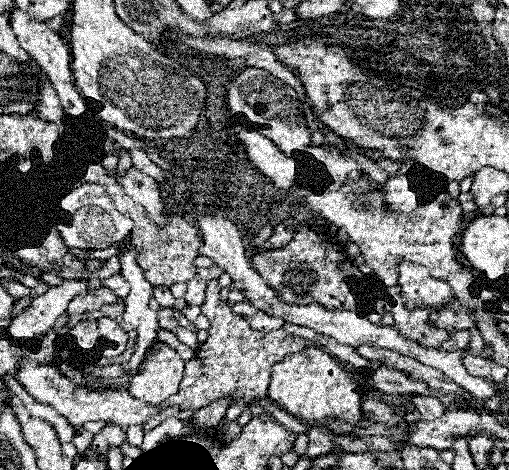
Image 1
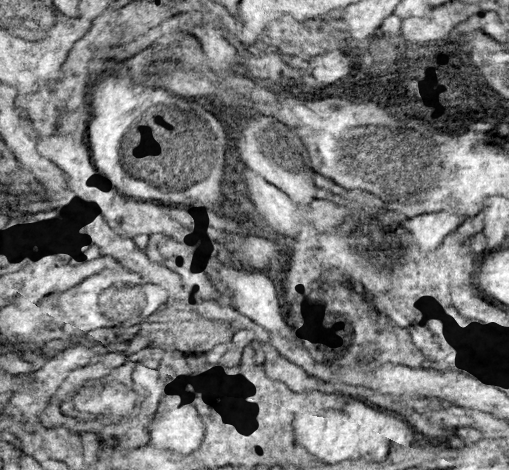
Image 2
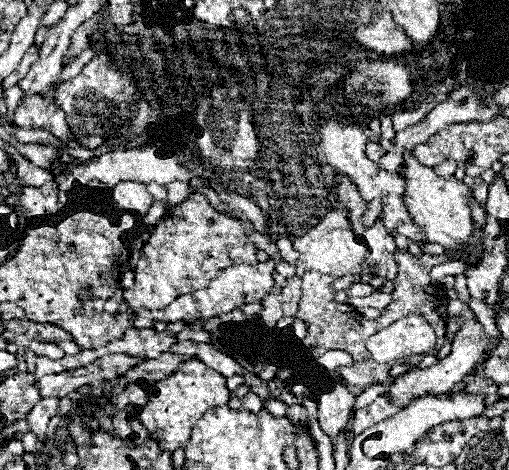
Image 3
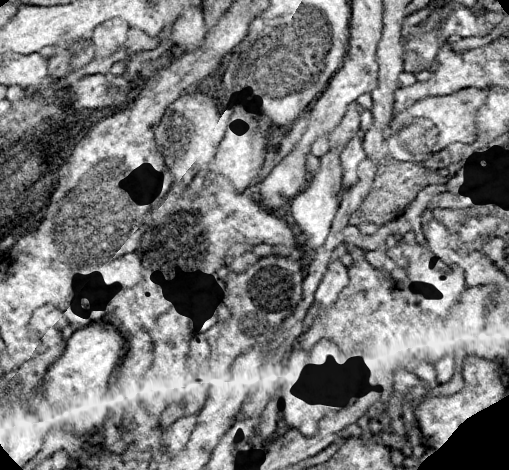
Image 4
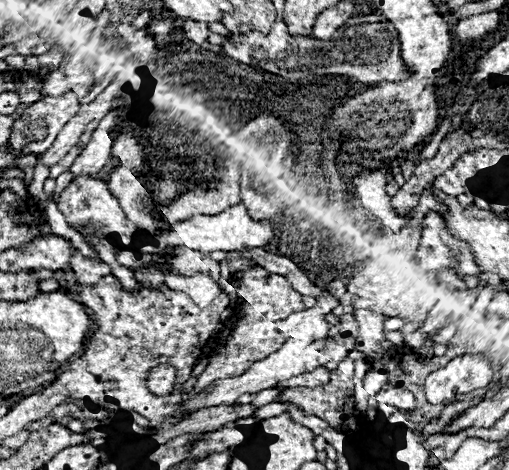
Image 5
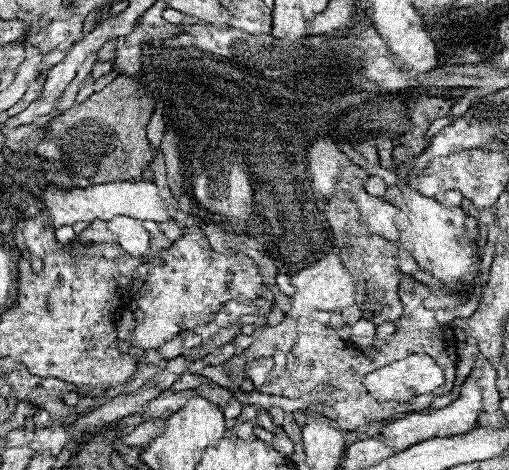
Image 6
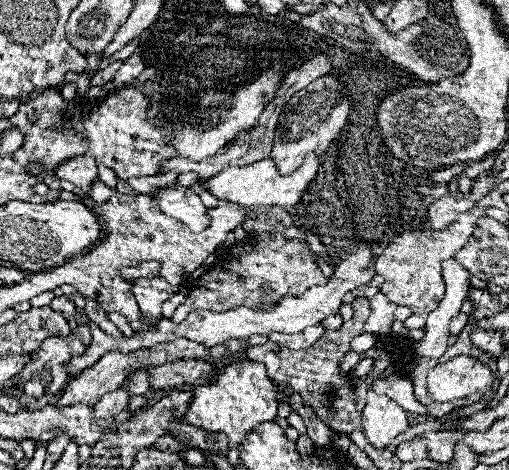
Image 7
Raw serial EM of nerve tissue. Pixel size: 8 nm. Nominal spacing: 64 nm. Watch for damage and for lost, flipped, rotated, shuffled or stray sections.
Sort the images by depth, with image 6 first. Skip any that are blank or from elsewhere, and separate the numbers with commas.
6, 3, 5, 7, 1, 2, 4

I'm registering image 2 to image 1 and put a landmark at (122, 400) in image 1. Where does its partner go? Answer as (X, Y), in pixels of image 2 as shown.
(141, 455)

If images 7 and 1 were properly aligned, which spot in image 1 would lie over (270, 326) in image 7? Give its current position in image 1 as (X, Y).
(291, 312)

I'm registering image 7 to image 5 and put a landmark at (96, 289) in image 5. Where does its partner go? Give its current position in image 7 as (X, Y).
(104, 203)

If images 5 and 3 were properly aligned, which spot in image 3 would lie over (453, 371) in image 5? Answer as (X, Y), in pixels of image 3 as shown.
(398, 332)

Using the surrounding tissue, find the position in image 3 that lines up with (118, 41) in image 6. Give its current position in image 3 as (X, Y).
(111, 9)

